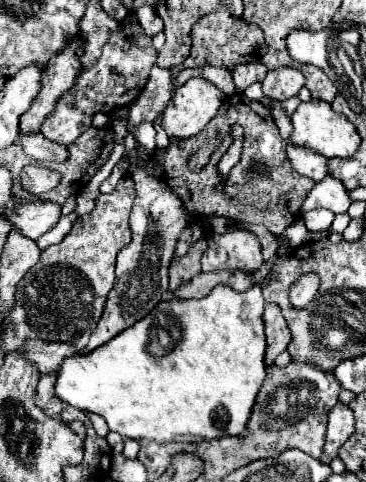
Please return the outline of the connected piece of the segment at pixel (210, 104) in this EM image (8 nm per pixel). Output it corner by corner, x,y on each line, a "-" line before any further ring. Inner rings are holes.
191,78
169,100
161,126
169,138
185,140
197,136
205,124
217,114
225,94
203,78

